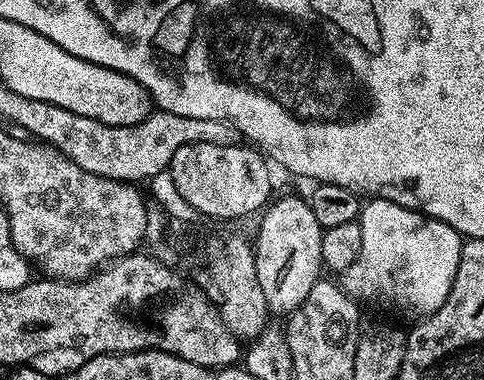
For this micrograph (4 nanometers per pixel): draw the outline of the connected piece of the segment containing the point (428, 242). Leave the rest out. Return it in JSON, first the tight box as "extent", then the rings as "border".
{"extent":[340,199,464,318],"border":[[[367,199],[360,213],[362,233],[360,234],[360,254],[346,272],[341,273],[340,287],[351,300],[361,301],[361,296],[379,304],[382,308],[391,308],[394,312],[403,312],[413,318],[425,318],[444,306],[446,297],[452,290],[456,278],[456,266],[460,266],[460,250],[464,238],[455,228],[427,216],[425,212],[414,212],[411,208],[400,206],[391,200]]]}

